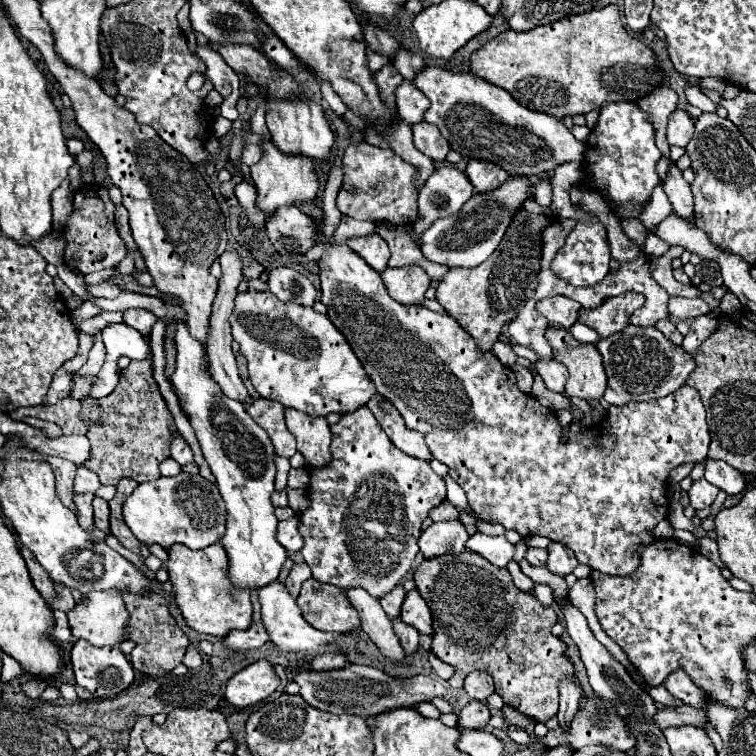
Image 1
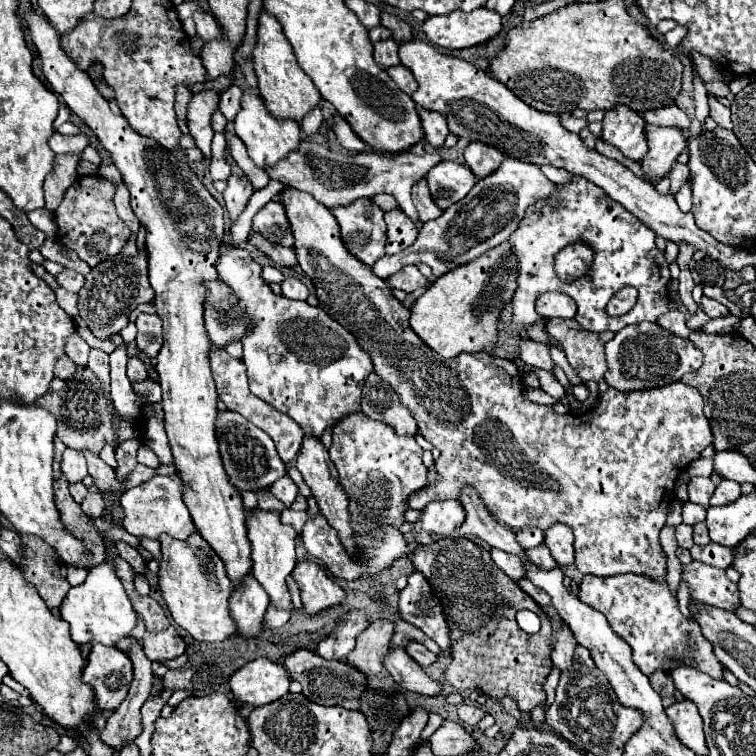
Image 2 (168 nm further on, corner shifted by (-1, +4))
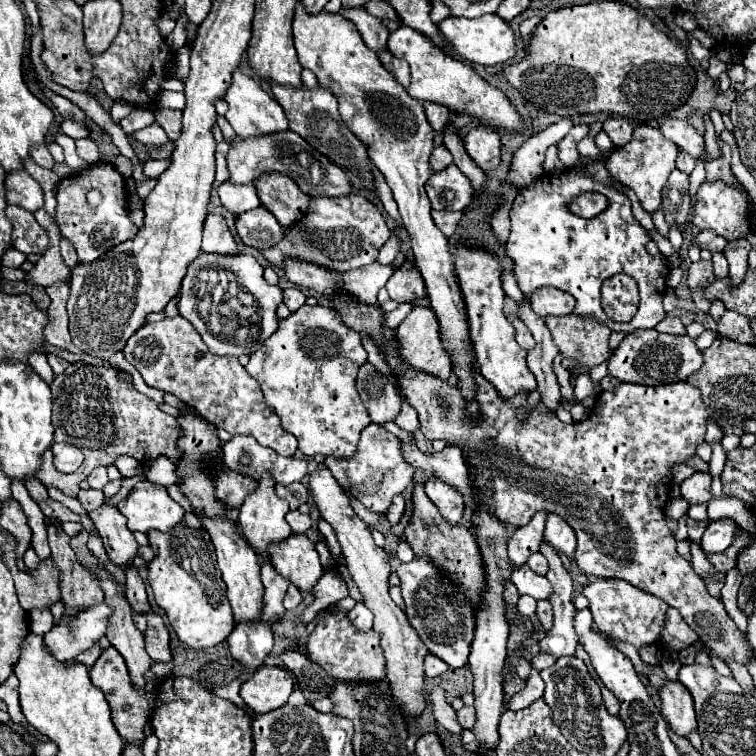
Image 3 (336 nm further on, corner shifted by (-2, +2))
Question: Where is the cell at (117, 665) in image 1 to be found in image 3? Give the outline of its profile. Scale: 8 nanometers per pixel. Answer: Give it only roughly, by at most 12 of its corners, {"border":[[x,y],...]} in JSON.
{"border":[[107,647],[89,671],[125,741],[143,743],[149,701],[121,653]]}

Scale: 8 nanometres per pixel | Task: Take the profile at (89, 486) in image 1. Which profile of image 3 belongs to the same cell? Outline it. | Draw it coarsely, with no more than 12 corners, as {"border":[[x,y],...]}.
{"border":[[53,443],[53,463],[73,473],[83,453],[69,443]]}

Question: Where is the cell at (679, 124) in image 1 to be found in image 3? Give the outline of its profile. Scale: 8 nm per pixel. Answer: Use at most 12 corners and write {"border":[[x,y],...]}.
{"border":[[641,125],[605,167],[653,215],[679,147]]}

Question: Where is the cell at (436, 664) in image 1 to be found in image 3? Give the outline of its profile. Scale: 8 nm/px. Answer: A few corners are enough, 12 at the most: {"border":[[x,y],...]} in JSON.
{"border":[[327,467],[309,477],[321,517],[375,615],[391,697],[427,705],[429,651],[389,597],[387,553]]}

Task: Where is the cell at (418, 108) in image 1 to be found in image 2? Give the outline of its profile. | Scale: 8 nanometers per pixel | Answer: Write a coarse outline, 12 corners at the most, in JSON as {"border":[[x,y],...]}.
{"border":[[404,65],[390,67],[386,73],[404,91],[418,91],[414,75]]}

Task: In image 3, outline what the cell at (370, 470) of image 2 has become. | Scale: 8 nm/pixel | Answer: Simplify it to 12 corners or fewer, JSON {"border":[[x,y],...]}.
{"border":[[371,423],[357,453],[325,465],[369,511],[413,481],[395,435]]}

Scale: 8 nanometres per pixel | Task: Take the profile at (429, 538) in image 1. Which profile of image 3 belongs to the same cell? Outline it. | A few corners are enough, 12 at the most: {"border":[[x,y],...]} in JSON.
{"border":[[437,479],[425,493],[449,523],[461,521],[465,503],[457,489]]}

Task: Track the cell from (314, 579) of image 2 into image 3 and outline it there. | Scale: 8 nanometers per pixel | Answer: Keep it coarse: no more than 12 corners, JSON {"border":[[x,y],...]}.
{"border":[[305,533],[271,545],[271,565],[301,591],[323,575]]}

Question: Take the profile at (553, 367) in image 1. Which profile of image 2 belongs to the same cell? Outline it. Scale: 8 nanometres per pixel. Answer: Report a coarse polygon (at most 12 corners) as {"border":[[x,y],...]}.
{"border":[[522,341],[520,359],[554,375],[548,349],[536,341]]}

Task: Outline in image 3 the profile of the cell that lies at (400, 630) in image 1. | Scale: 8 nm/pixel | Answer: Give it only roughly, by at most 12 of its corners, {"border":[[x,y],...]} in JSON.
{"border":[[431,655],[425,657],[425,675],[439,677],[449,665],[439,657]]}

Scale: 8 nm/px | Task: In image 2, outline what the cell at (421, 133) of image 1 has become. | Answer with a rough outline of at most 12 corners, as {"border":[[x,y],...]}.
{"border":[[418,109],[424,143],[438,149],[448,131],[442,113]]}

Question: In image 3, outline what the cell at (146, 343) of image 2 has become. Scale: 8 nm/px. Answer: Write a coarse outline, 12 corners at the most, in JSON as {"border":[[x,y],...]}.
{"border":[[181,315],[123,355],[149,387],[283,457],[297,439],[237,357]]}

